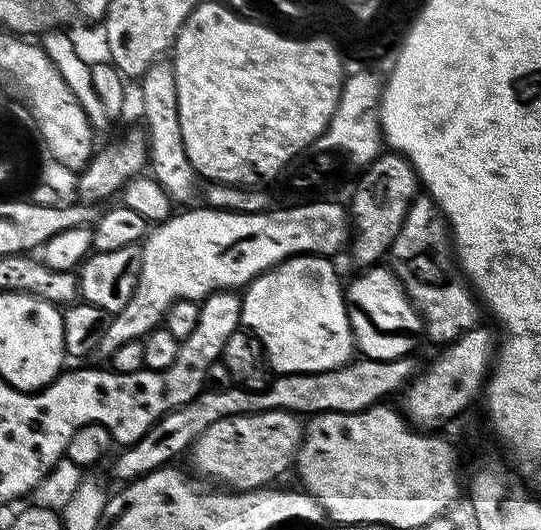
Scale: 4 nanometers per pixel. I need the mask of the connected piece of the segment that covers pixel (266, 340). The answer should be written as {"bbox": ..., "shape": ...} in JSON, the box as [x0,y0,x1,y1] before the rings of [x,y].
{"bbox":[241,255,356,373],"shape":[[[293,255],[289,259],[283,260],[282,263],[275,264],[274,267],[267,267],[265,271],[258,274],[250,281],[241,293],[242,301],[242,318],[241,323],[258,339],[258,343],[262,345],[265,355],[268,357],[268,364],[275,369],[275,373],[284,372],[323,372],[324,370],[332,370],[350,363],[356,356],[356,345],[354,335],[350,329],[350,319],[346,313],[346,294],[344,291],[343,281],[338,281],[338,272],[334,269],[333,259],[324,256],[311,255]]]}

